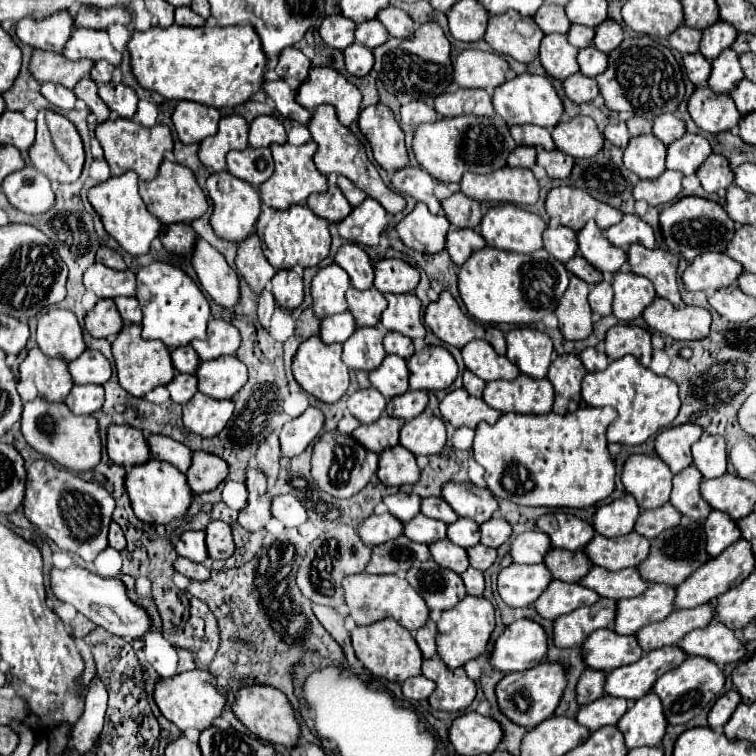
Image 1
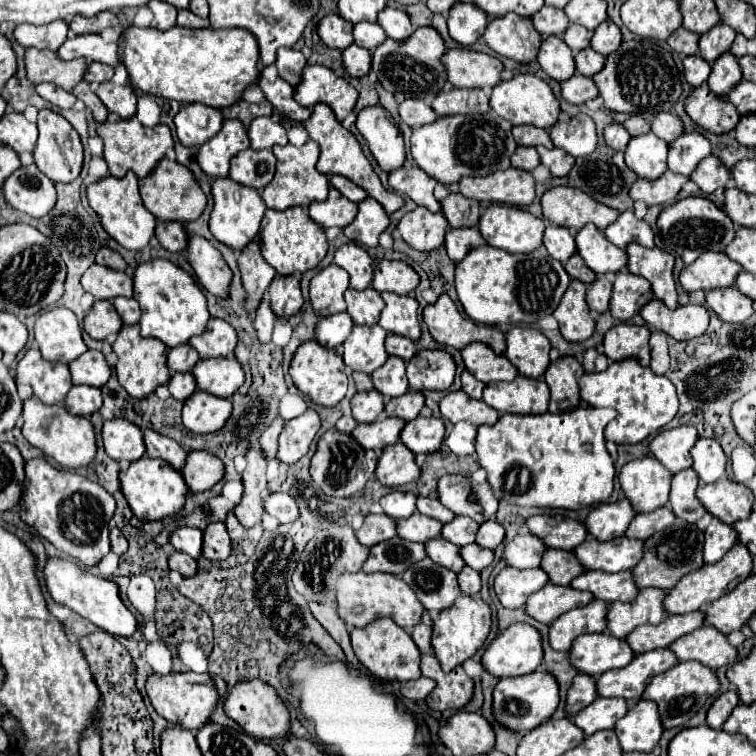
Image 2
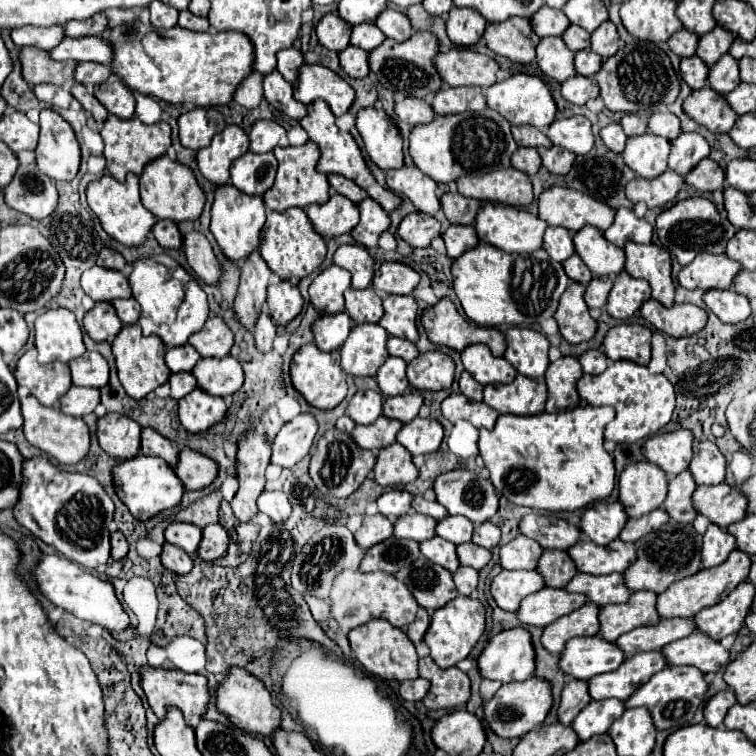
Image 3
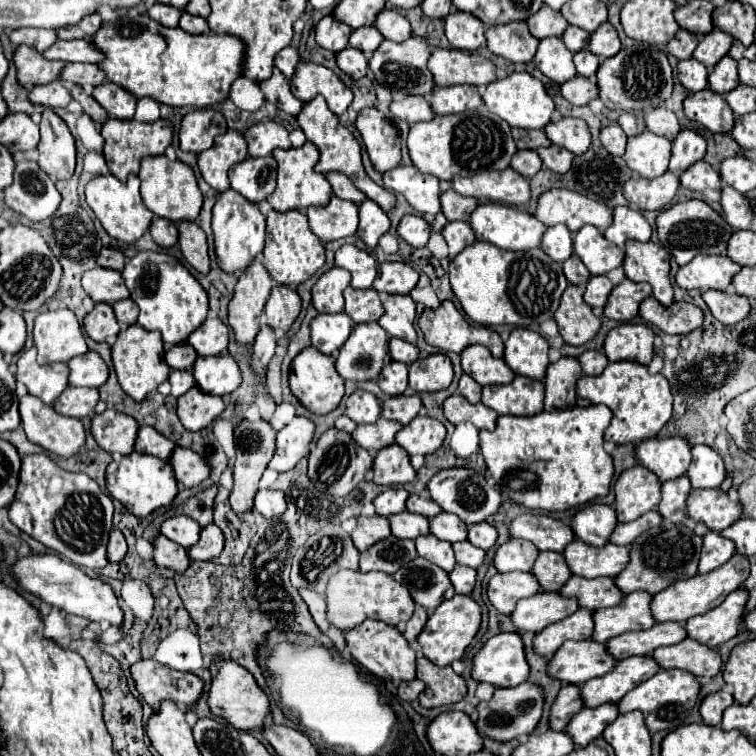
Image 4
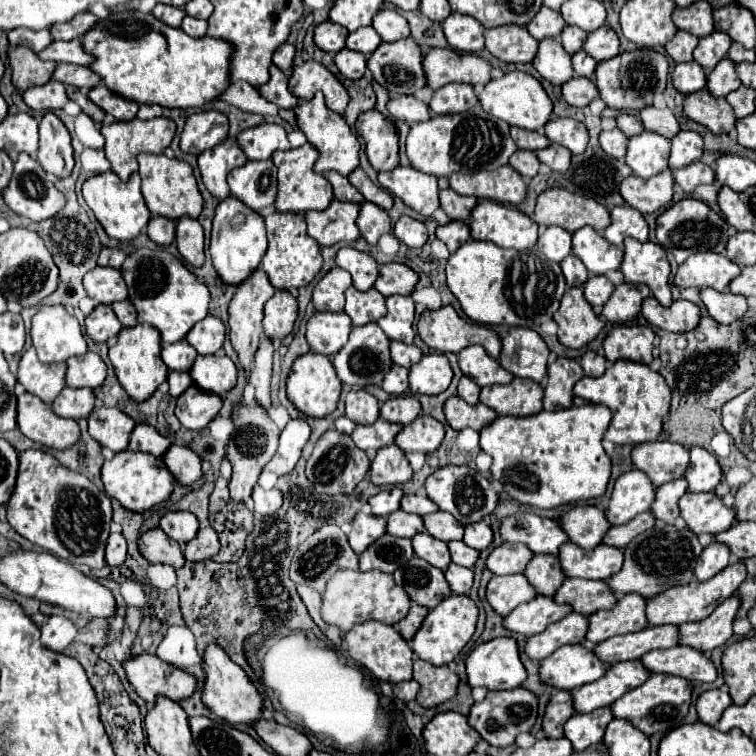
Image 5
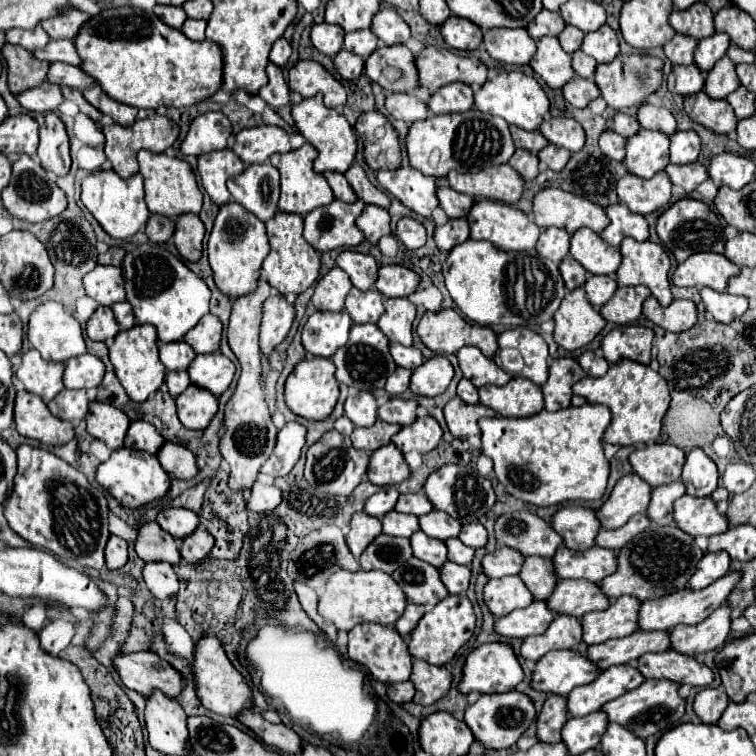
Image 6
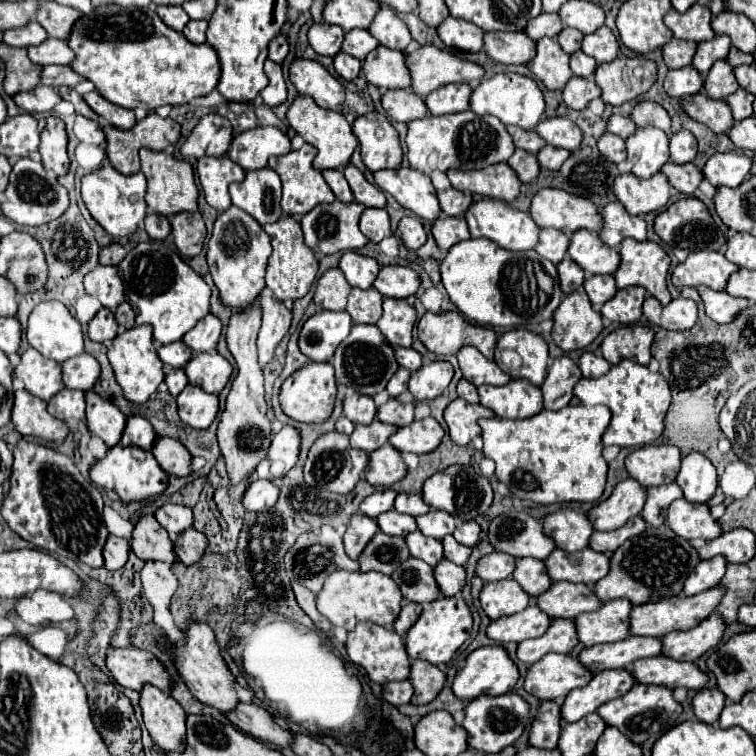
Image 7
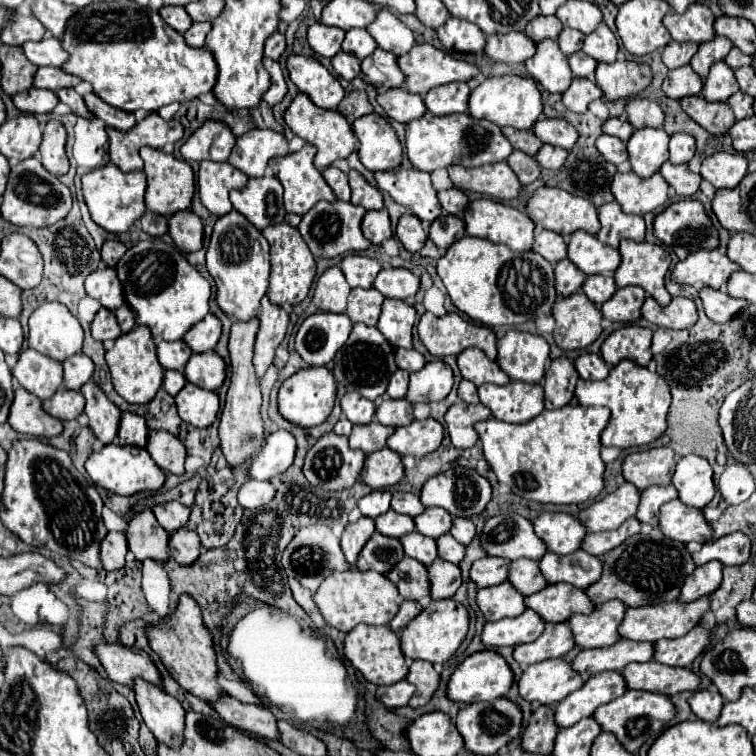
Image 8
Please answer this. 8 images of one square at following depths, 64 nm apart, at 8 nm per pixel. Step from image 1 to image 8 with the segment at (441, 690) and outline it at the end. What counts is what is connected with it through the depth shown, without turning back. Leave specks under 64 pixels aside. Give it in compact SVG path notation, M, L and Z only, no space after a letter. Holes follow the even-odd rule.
M414 660L414 662L410 664L410 672L408 672L406 680L416 686L416 692L414 692L414 696L410 698L408 706L410 706L410 708L420 708L420 706L424 706L424 704L432 698L432 694L436 692L438 682L440 682L440 674L434 670L434 666L432 666L430 662L426 662L426 660Z

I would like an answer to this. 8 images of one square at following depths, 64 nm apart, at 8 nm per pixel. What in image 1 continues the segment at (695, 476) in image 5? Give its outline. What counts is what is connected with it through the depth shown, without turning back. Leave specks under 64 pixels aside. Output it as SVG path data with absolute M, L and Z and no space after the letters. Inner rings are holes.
M704 434L692 446L692 458L694 458L694 466L702 472L704 480L722 476L726 472L726 462L728 462L724 438Z

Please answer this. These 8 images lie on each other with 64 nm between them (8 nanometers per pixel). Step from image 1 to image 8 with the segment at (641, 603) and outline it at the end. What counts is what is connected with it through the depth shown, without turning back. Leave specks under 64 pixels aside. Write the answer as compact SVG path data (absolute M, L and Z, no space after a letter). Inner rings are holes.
M610 600L598 604L590 614L574 614L566 622L574 634L576 646L584 648L604 648L618 640L618 624L626 606L620 600Z

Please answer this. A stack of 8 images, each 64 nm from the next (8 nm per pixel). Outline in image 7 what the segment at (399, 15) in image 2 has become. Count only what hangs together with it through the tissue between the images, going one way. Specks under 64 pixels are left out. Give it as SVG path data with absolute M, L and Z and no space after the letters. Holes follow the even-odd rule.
M380 8L374 22L370 24L370 34L386 48L404 52L406 46L412 42L410 30L406 24L394 14L392 8Z

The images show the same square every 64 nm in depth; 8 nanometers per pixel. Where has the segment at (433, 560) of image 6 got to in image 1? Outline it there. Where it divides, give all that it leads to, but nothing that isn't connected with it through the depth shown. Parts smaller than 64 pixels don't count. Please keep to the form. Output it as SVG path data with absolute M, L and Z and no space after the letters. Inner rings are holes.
M446 538L444 540L436 540L428 548L430 548L432 558L440 566L444 566L444 568L448 568L448 570L452 570L456 574L462 574L468 568L466 550L460 548L460 546L456 546L456 544L452 544L450 540L446 540Z

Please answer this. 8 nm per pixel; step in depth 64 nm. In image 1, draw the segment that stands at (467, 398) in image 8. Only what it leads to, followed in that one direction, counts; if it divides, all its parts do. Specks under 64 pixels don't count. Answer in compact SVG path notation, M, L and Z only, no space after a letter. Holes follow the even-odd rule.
M464 370L462 378L464 378L464 388L466 388L466 392L472 394L472 396L476 396L476 398L482 398L482 390L484 390L484 384L486 384L486 382L480 380L478 376L474 376L474 374L468 372L468 370Z

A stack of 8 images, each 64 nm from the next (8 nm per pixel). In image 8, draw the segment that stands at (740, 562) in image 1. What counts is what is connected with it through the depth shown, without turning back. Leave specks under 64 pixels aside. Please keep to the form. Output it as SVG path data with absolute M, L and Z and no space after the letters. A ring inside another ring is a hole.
M708 596L698 600L696 604L678 604L678 602L666 602L666 604L654 604L654 606L642 606L642 608L628 608L626 616L618 628L620 638L626 640L636 640L636 642L658 642L662 638L680 638L686 632L690 632L696 624L698 618L708 610L706 604Z

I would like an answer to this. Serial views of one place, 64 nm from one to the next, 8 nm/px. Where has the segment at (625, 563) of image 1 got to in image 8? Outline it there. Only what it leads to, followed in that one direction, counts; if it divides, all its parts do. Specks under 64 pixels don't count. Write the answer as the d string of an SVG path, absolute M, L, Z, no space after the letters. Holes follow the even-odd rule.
M580 550L568 556L554 556L552 552L546 552L540 560L540 572L548 584L568 582L576 588L588 588L588 584L598 580L600 560Z

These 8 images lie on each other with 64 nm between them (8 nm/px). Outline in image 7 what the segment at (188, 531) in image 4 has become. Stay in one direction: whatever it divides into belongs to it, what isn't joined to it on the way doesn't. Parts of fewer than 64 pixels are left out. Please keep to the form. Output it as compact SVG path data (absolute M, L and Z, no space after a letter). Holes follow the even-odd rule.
M164 504L154 512L156 520L168 530L170 538L174 540L180 532L192 526L192 510L180 504Z

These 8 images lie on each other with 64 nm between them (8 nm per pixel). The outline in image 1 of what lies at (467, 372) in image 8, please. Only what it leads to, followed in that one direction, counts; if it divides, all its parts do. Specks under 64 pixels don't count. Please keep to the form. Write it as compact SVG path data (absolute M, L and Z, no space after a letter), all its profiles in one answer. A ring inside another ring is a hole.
M472 340L462 348L462 358L466 368L482 378L490 380L514 380L520 370L506 356L498 356L486 340Z

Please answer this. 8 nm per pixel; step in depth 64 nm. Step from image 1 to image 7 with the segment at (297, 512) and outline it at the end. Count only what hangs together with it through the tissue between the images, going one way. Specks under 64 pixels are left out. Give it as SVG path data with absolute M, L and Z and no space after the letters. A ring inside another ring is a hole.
M254 480L248 484L244 496L242 496L242 504L246 510L252 512L260 512L260 510L268 510L276 504L278 500L278 488L270 482L270 480Z

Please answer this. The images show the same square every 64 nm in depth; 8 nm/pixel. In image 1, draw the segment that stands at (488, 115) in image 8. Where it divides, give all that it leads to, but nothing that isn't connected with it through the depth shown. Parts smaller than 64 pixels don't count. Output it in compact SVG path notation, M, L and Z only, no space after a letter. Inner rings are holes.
M520 74L520 76L500 84L494 90L492 104L494 104L496 114L502 116L508 126L536 124L536 126L542 126L546 130L552 130L560 122L560 116L564 112L562 102L560 102L554 86L550 84L550 80L544 76L538 76L538 74Z

